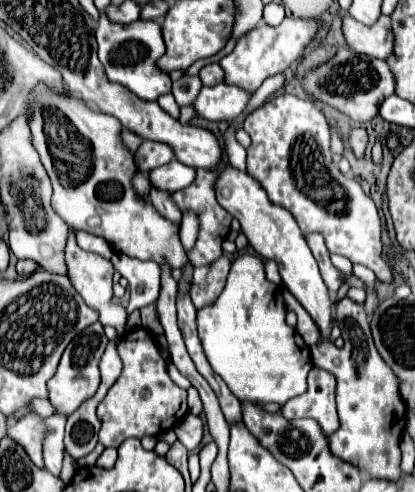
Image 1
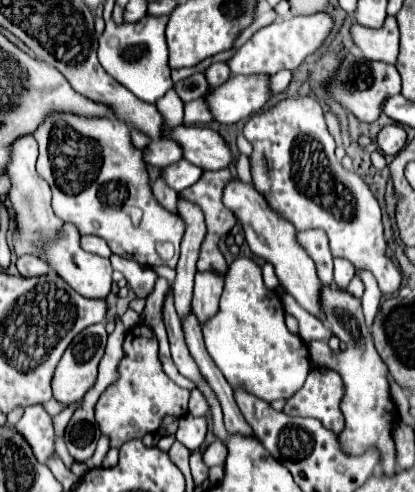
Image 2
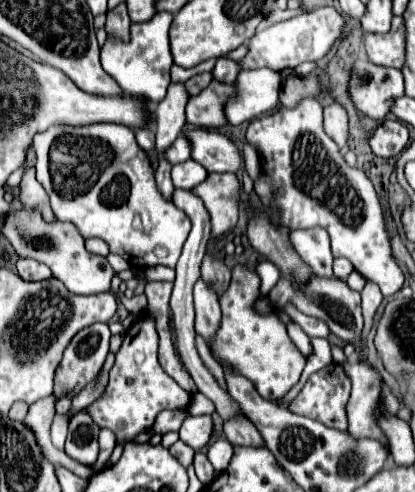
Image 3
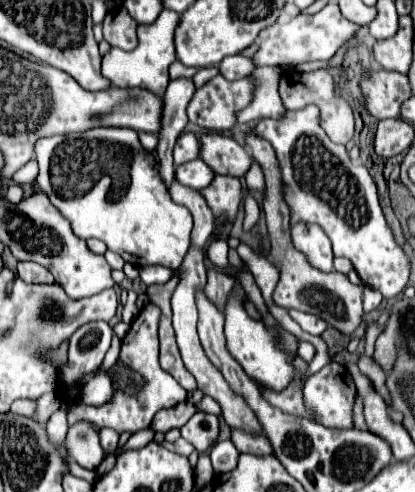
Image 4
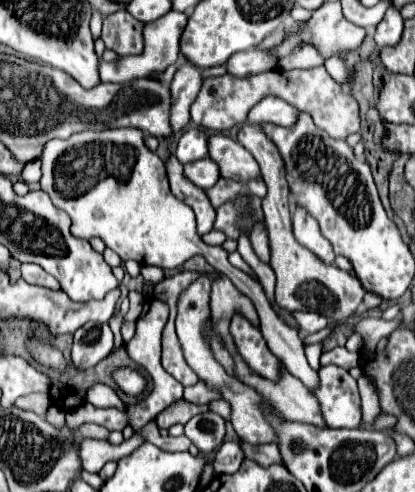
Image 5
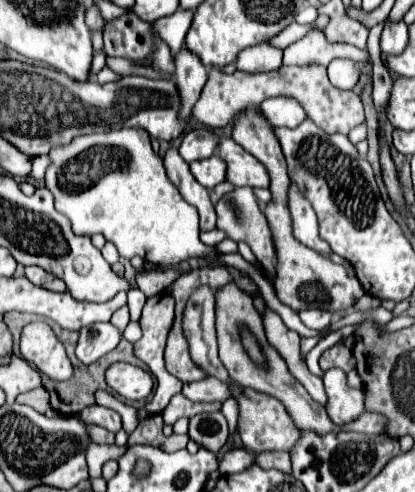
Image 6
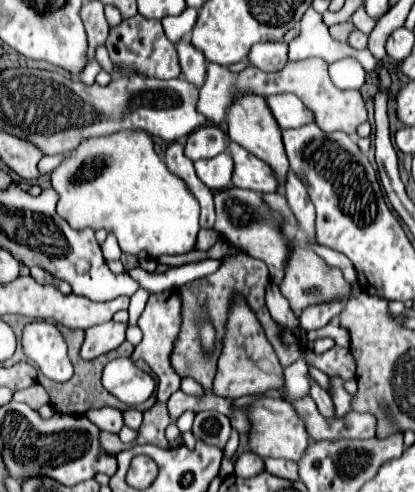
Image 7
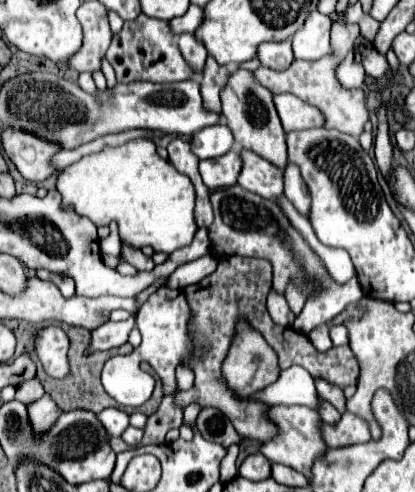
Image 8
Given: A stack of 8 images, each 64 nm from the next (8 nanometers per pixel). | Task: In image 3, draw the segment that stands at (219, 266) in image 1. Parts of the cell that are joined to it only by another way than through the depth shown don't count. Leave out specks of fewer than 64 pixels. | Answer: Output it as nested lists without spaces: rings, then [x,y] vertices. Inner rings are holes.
[[[202,278],[194,286],[194,308],[196,308],[196,332],[202,334],[206,342],[210,342],[220,324],[220,304],[216,290]]]

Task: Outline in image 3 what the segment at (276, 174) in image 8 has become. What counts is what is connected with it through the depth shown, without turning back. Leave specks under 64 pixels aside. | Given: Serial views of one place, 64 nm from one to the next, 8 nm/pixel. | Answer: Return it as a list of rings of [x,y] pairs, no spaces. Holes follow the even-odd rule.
[[[184,130],[182,136],[186,136],[192,144],[192,160],[202,164],[208,172],[238,172],[242,170],[242,156],[240,150],[234,146],[230,138],[216,130]]]

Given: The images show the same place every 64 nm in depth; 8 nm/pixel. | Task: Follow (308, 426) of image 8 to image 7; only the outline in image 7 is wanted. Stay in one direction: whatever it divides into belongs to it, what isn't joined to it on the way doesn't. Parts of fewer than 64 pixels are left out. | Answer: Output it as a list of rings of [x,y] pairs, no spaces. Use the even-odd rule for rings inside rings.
[[[262,396],[258,398],[258,402],[252,402],[246,408],[248,420],[250,420],[250,432],[248,432],[248,446],[254,454],[266,458],[266,456],[274,456],[274,458],[288,458],[298,462],[302,452],[308,446],[308,432],[304,428],[304,422],[298,418],[296,410],[280,400],[280,398],[268,398]]]

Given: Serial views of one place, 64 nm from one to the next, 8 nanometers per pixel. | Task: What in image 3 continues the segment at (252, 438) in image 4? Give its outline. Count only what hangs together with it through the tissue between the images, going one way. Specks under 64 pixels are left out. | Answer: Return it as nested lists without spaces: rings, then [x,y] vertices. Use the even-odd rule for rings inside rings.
[[[234,416],[224,422],[224,434],[230,444],[240,444],[240,446],[264,446],[264,440],[260,432],[256,430],[254,424],[248,422],[244,416]]]

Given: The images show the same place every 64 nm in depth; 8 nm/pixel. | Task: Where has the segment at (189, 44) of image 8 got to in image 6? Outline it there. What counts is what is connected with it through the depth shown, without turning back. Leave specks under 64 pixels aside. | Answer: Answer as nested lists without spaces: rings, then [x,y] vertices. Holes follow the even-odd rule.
[[[182,48],[176,56],[176,72],[174,72],[174,82],[180,92],[180,118],[188,120],[192,106],[196,104],[204,84],[206,84],[206,68],[200,64],[200,60]]]

